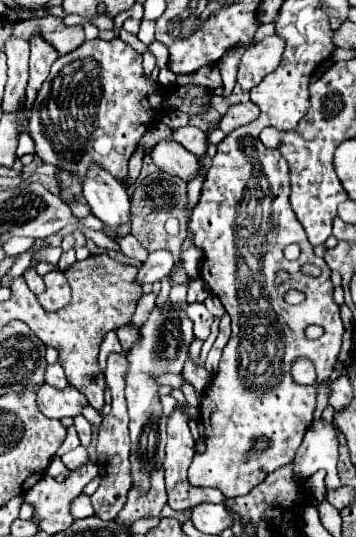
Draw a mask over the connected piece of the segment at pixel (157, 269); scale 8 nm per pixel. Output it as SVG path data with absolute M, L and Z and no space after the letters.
M156 250L148 256L148 260L140 266L136 282L142 286L146 282L160 282L164 276L172 272L172 254L168 250Z

